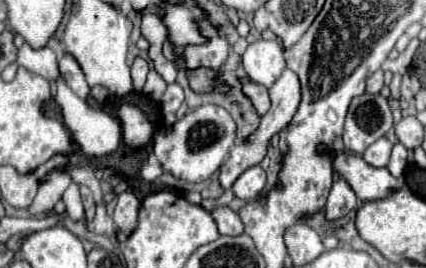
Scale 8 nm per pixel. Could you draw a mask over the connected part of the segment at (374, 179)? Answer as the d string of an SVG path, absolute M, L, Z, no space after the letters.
M337 153L333 157L333 167L339 175L349 179L349 185L353 191L357 191L357 197L363 203L387 199L395 189L399 189L397 179L389 173L387 167L373 167L365 163L361 155Z

